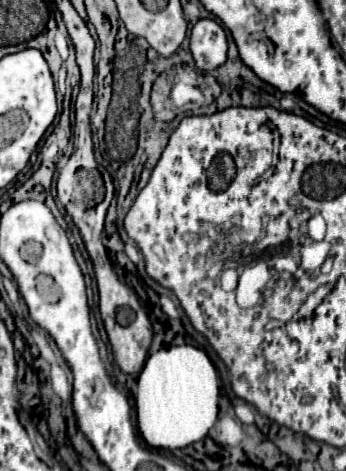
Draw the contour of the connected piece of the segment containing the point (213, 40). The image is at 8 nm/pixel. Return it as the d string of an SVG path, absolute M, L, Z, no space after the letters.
M200 20L190 34L190 50L198 70L210 72L224 64L228 52L226 32L212 20Z

